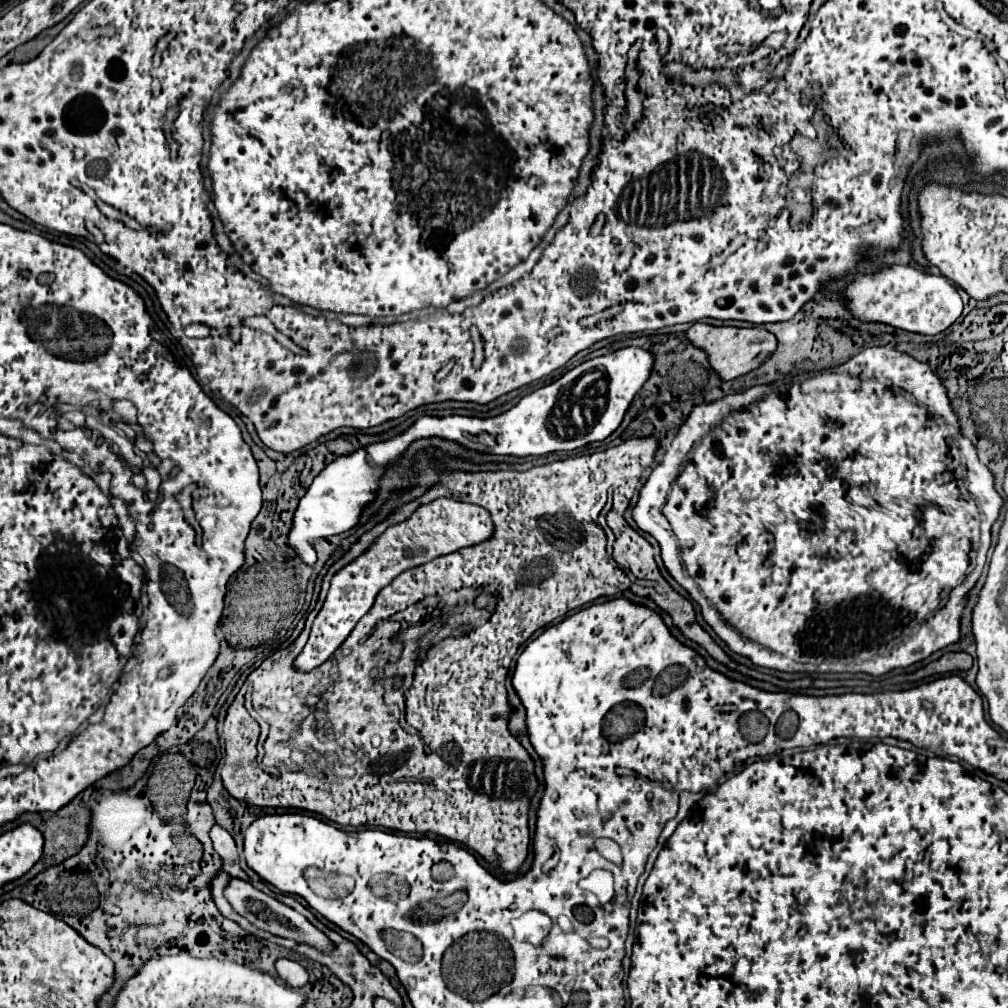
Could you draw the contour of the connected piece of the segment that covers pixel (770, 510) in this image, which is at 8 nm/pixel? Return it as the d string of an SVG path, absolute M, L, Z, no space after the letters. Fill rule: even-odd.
M889 345L874 346L857 353L847 363L837 365L835 369L829 369L829 371L837 371L837 373L789 375L785 379L769 383L771 387L769 385L749 387L743 393L727 395L711 401L711 403L693 407L689 417L677 431L675 439L671 441L669 449L663 453L659 463L653 467L647 483L639 491L639 501L633 507L633 521L637 523L637 527L641 531L649 533L659 543L661 559L663 559L663 565L667 567L669 575L699 605L703 621L729 645L729 649L733 653L751 659L751 663L757 667L769 667L769 655L765 655L765 651L771 649L771 651L779 651L779 655L787 655L795 663L801 663L801 665L811 663L811 665L807 665L809 673L867 673L867 675L879 677L893 669L905 669L913 663L919 663L919 661L927 659L931 653L945 649L959 641L961 615L967 605L969 593L975 587L977 579L981 577L981 571L986 563L987 549L991 547L991 527L999 517L999 511L1003 507L1003 497L995 491L993 473L979 461L977 447L965 435L961 435L959 417L951 409L947 389L943 387L941 379L931 371L931 367L927 363L921 363L921 361L913 359L911 355L900 352ZM971 495L975 497L975 501L979 505L981 525L979 525L979 515L975 515L975 503L971 503ZM911 505L919 505L919 517L921 517L919 521L913 521L917 515ZM971 539L979 539L979 547L975 549L975 569L971 572L973 577L969 575L969 571L971 571ZM936 589L939 589L939 599L941 600L941 607L937 611L935 611L935 607L927 607L927 603L935 603ZM907 623L923 623L923 625L911 639L905 639L905 643L893 647L893 651L889 655L875 655L875 657L863 655L863 651L879 651L879 647L883 647L883 635L887 635L887 627L907 627Z

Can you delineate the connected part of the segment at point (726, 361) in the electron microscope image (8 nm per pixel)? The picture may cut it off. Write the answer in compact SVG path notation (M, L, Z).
M695 323L687 329L685 335L691 345L699 347L701 351L705 351L705 355L709 355L709 365L719 375L721 381L731 381L735 377L747 375L749 371L757 369L761 363L767 361L767 357L777 347L775 335L757 327L737 329L737 327L713 327L707 323Z

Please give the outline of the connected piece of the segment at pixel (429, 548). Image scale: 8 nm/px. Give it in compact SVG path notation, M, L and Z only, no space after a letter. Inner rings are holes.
M437 499L429 505L423 505L413 513L409 521L389 527L369 551L365 551L359 559L343 567L333 577L323 609L313 621L311 637L295 659L295 671L307 673L319 667L321 663L325 663L349 637L357 621L373 607L377 593L385 585L389 585L399 573L429 563L431 559L437 559L441 555L455 553L463 547L473 547L475 543L483 543L491 539L493 533L495 533L495 525L487 509L471 503L459 503L453 499Z

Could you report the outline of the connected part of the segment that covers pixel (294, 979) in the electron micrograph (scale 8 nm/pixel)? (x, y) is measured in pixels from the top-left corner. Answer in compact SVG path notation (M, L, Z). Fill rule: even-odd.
M279 959L277 961L277 973L281 979L285 979L291 987L301 987L308 982L308 972L299 965L299 962L289 959Z

